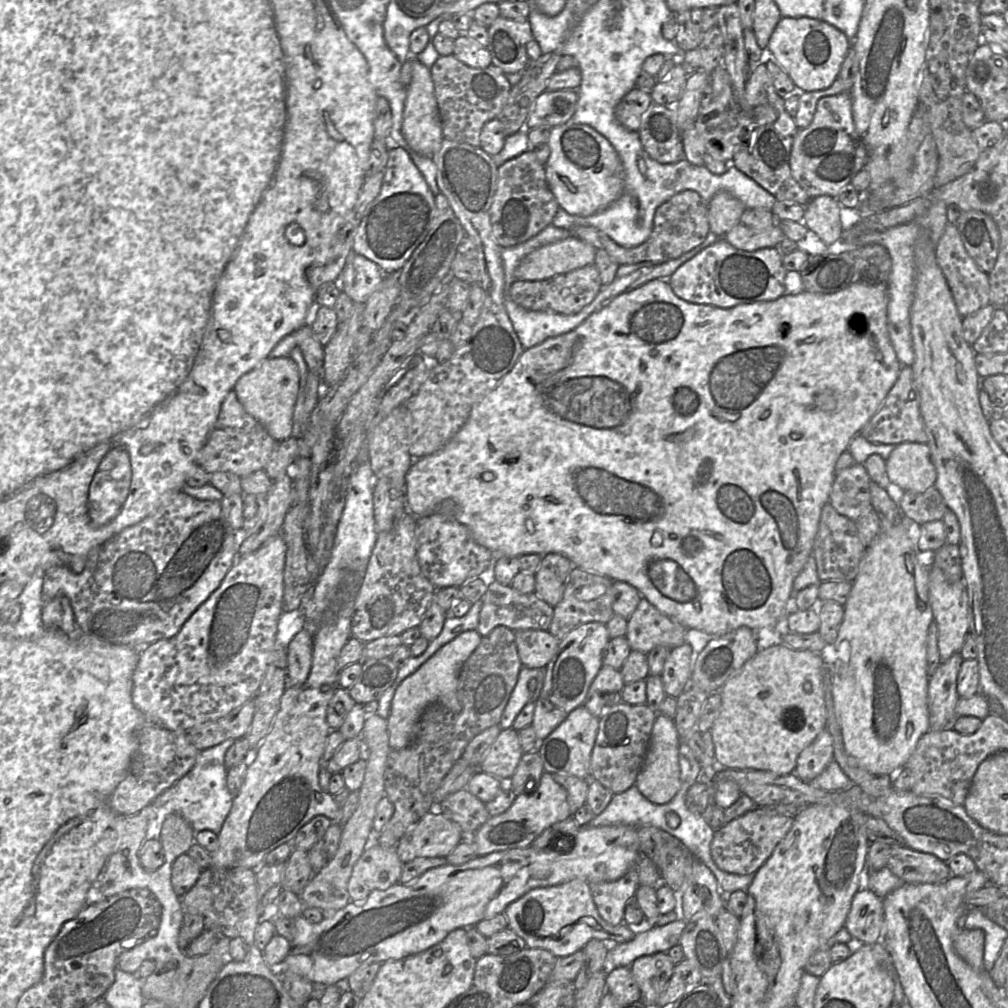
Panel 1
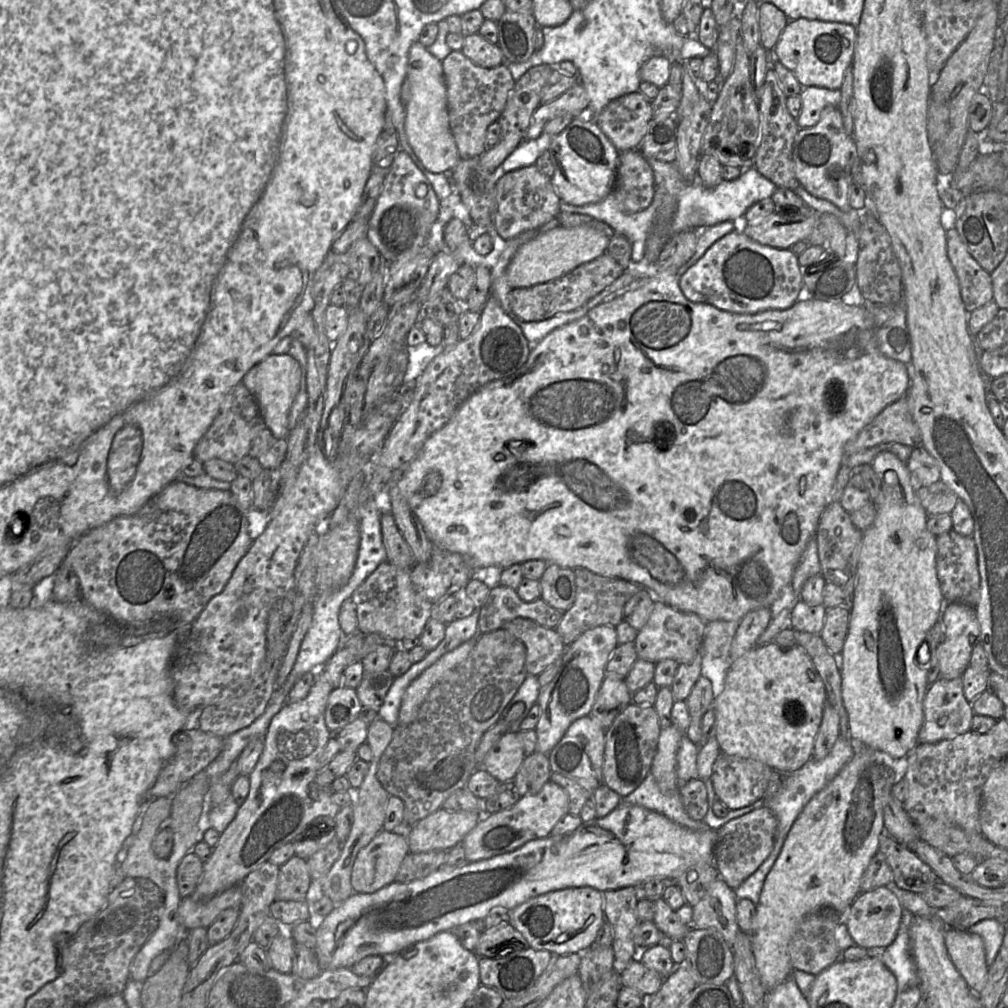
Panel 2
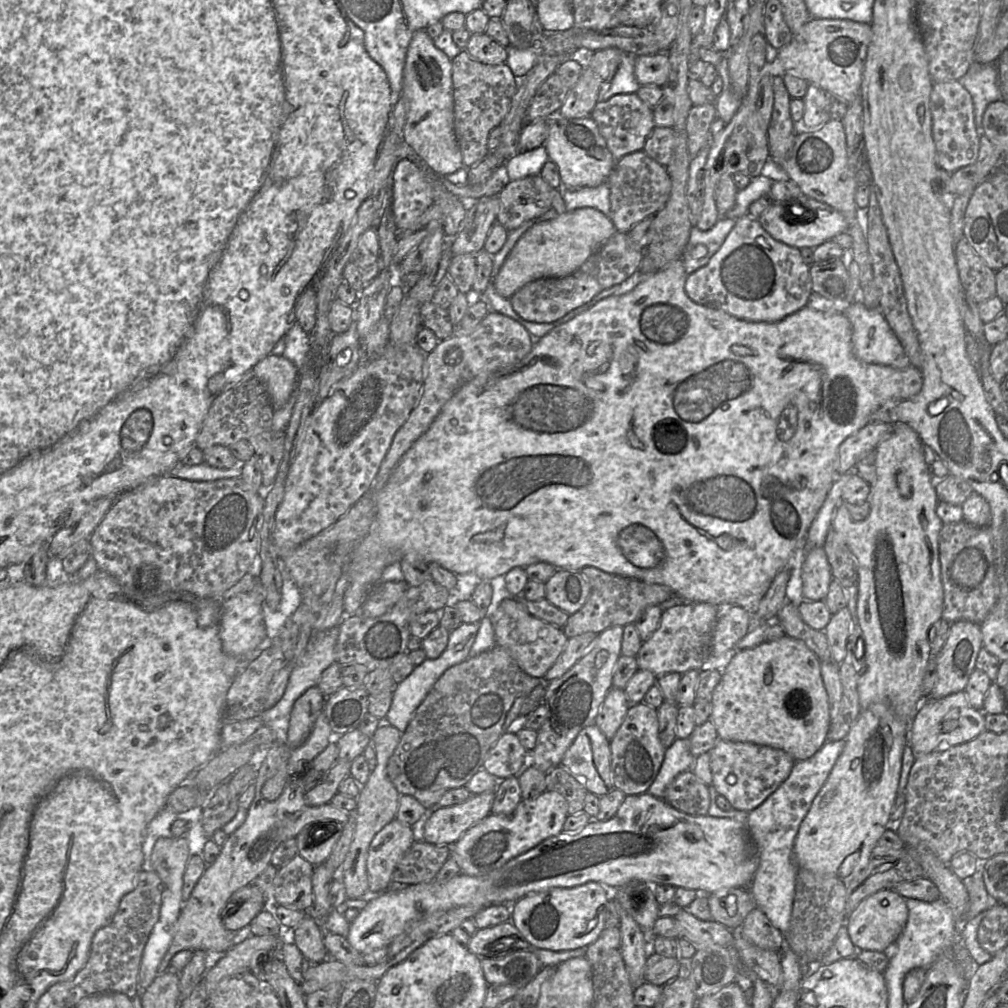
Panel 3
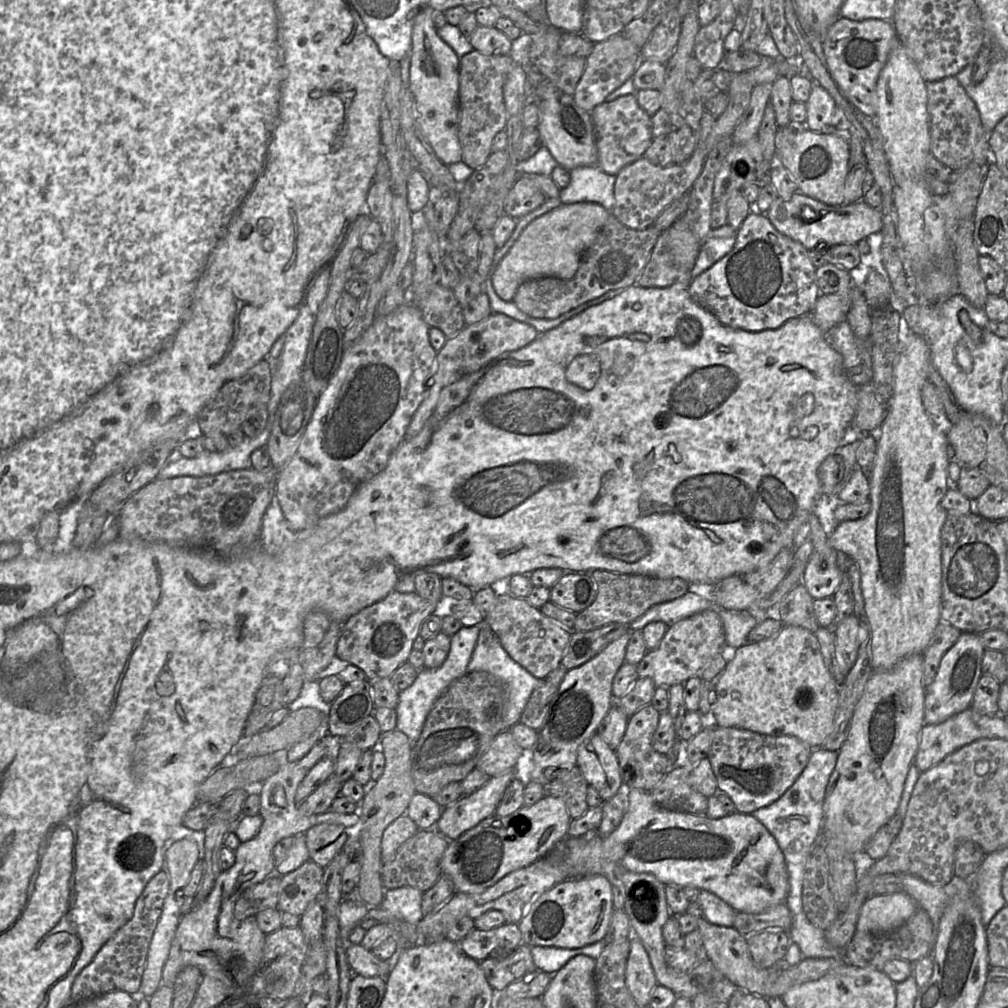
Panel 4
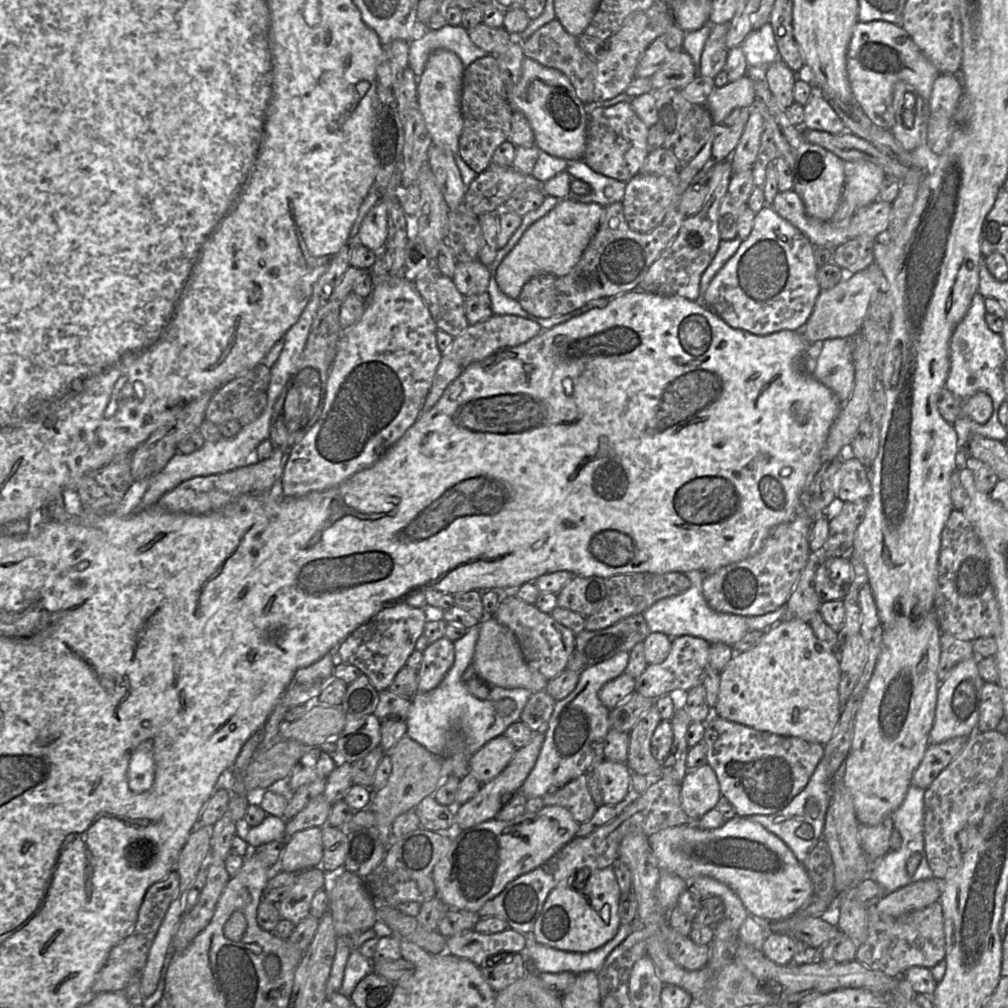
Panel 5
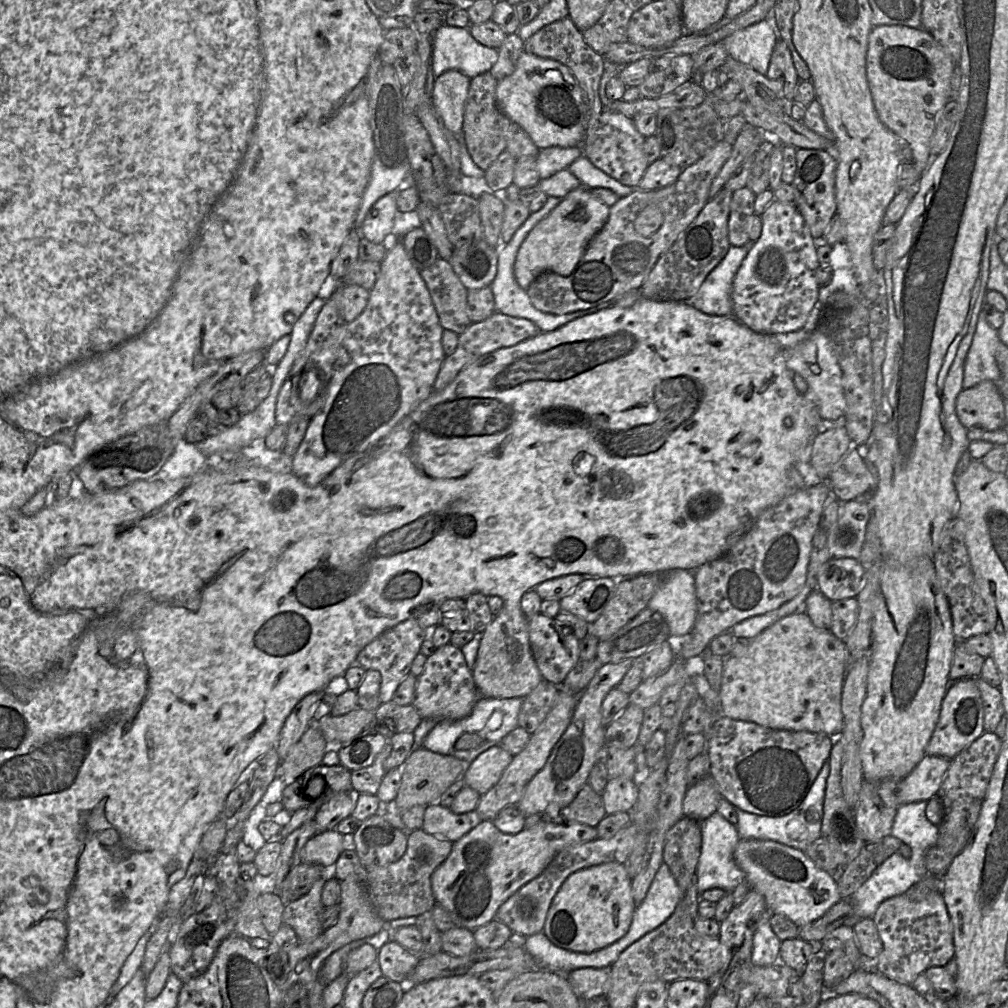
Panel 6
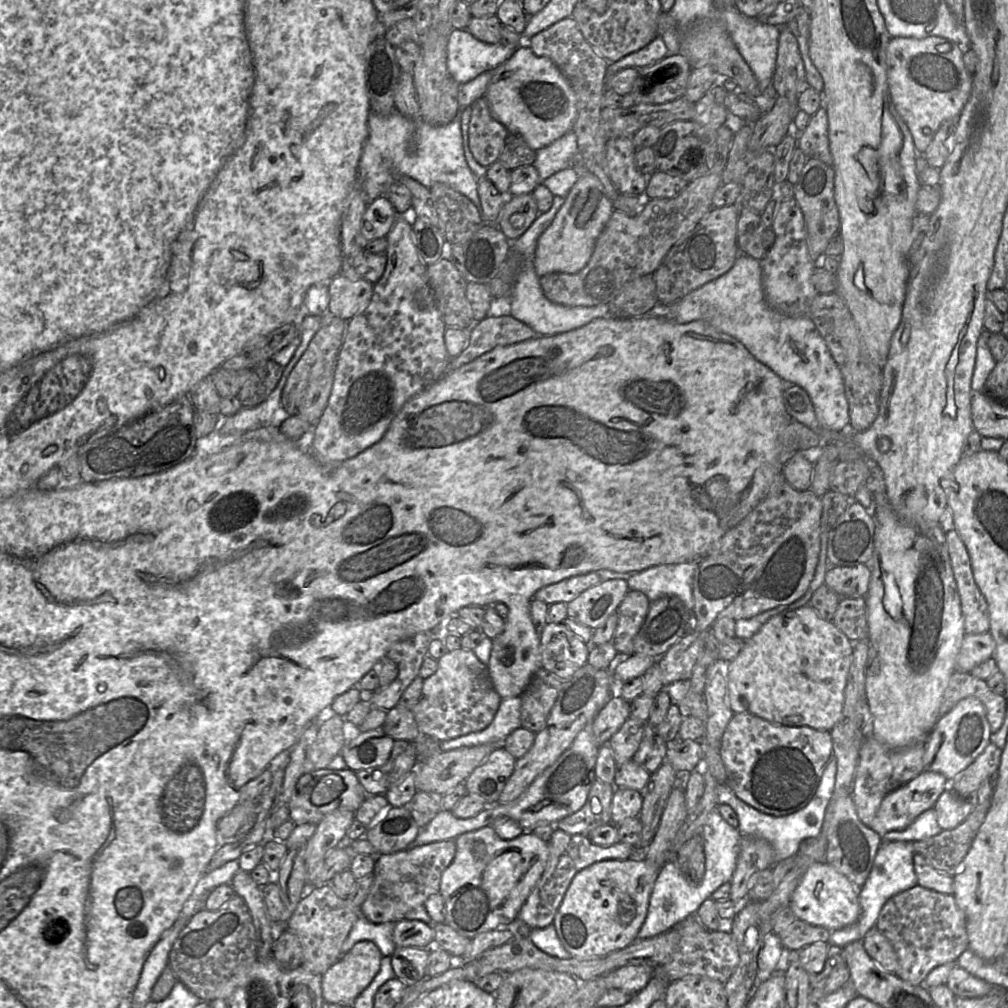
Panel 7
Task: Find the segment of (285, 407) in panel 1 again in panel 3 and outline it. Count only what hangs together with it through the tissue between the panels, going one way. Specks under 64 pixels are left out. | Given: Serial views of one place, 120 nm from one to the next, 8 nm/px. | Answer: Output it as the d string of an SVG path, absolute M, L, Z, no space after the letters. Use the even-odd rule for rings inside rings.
M269 354L252 371L267 389L273 409L284 406L297 388L299 372L284 355Z

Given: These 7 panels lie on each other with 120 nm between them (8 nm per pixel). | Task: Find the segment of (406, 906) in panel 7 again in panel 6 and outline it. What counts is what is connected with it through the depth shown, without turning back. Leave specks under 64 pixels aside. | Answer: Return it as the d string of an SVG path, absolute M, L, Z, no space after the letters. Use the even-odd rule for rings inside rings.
M423 828L407 832L407 834L407 848L400 859L385 866L364 871L365 885L372 907L386 923L399 918L419 917L431 911L437 904L431 885L432 874L447 859L453 847L453 842L450 840L428 834Z

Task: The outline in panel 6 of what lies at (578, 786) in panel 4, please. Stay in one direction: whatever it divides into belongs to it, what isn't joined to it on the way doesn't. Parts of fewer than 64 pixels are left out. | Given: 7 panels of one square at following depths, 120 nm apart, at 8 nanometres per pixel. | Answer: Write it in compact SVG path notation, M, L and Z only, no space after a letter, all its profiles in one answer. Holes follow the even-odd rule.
M587 782L574 800L558 812L557 817L547 817L555 823L582 823L596 827L606 816L602 795L597 794Z

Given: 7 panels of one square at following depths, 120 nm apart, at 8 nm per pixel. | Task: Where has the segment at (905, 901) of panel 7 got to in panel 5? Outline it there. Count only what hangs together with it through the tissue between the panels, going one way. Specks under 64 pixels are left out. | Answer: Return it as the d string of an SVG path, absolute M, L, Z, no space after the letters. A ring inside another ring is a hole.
M939 902L900 917L884 916L875 908L868 908L867 924L868 936L866 941L857 947L855 960L868 968L881 971L891 977L901 977L911 967L920 966L931 969L945 958L944 918Z

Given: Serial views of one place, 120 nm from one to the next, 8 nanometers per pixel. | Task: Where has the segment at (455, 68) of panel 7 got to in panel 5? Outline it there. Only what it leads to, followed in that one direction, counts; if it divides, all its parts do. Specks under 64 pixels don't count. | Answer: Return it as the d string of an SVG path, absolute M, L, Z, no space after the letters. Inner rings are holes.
M447 24L438 30L420 30L409 42L409 47L409 67L418 78L424 72L429 56L438 49L455 53L464 67L488 55L473 43L469 32L461 25Z

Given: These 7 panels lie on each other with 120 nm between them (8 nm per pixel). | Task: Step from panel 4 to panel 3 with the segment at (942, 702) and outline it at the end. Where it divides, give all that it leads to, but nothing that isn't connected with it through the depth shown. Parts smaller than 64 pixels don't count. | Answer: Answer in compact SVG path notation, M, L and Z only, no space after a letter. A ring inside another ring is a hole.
M969 621L951 623L945 644L937 656L936 684L929 697L940 699L965 691L982 647L978 624Z

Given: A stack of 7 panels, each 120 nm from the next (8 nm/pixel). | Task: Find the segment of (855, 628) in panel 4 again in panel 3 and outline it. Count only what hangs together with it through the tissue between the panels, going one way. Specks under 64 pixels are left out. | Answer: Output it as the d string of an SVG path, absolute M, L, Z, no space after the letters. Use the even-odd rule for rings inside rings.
M848 607L839 610L823 630L832 654L832 660L840 665L847 655L847 643L852 628L852 617Z

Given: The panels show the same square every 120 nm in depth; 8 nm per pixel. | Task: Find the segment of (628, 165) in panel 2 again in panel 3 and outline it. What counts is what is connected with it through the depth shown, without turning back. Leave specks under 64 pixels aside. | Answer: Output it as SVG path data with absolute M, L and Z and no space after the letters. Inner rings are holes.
M643 150L629 153L616 161L609 177L611 220L618 232L628 233L637 223L661 211L671 193L671 179L666 167Z

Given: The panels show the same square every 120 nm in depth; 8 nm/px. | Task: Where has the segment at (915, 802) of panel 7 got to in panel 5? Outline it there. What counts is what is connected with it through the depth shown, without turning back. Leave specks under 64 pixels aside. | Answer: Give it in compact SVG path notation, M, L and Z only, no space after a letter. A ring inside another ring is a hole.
M956 737L938 744L929 744L923 759L913 773L911 785L926 790L940 772L961 752L968 737Z

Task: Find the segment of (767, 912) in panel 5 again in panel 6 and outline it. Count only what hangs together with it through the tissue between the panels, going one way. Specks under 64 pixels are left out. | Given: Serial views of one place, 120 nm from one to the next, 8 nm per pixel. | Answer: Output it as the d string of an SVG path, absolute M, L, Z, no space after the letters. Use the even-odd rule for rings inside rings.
M740 839L734 860L752 890L761 893L774 915L784 915L801 928L827 913L842 898L833 875L818 868L805 852L772 840Z

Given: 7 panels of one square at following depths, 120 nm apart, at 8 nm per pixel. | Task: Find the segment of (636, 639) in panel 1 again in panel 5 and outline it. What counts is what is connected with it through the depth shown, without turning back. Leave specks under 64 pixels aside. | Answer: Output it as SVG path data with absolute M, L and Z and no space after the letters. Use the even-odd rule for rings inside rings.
M691 635L672 638L667 658L660 664L647 665L636 679L635 691L654 700L667 694L684 695L701 682L705 667L708 665L710 647L711 643L705 639Z

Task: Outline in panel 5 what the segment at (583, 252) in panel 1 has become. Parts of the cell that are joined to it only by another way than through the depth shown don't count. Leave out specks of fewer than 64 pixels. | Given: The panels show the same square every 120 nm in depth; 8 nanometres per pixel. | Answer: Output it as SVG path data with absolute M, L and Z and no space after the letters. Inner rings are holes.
M568 197L561 199L545 216L527 228L515 247L502 260L496 270L499 289L508 297L517 299L524 284L537 275L568 275L595 235L604 209L593 202L581 203Z

